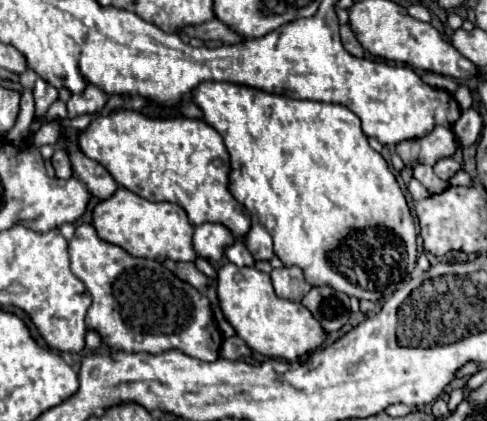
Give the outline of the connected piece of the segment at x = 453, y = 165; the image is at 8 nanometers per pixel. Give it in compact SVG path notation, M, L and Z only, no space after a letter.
M442 158L442 160L438 160L438 162L434 164L434 172L436 172L436 176L440 176L442 180L452 178L458 170L460 170L460 164L458 164L454 158Z

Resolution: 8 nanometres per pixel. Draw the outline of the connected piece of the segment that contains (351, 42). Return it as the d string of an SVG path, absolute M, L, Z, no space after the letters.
M348 24L340 28L340 36L342 36L342 44L344 44L344 48L346 48L352 56L356 56L356 58L362 58L362 56L364 56L364 48L362 48L362 44L358 42L354 30L352 30Z

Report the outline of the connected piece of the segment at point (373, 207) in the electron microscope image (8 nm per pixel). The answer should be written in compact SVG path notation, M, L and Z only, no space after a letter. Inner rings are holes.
M202 82L200 86L196 86L192 90L192 100L196 106L200 106L202 114L204 114L204 122L210 124L222 138L226 144L226 150L230 154L230 192L232 196L246 206L246 210L256 216L260 220L260 224L272 234L274 238L274 254L282 260L284 266L300 266L304 270L306 280L312 286L322 286L322 284L330 284L334 290L344 292L348 296L356 296L360 300L382 300L392 296L392 292L396 292L396 286L414 270L416 266L416 230L414 230L414 222L412 222L412 214L408 208L408 202L394 178L394 174L390 174L390 168L386 164L386 160L372 150L372 146L368 144L368 136L362 132L360 128L360 118L348 110L346 106L338 106L338 104L324 104L324 102L310 102L310 100L294 100L288 96L276 96L276 94L268 94L264 90L258 88L250 88L250 86L240 86L240 84L230 84L230 82ZM388 264L404 264L404 266L396 266L396 274L392 274L392 278L388 278Z

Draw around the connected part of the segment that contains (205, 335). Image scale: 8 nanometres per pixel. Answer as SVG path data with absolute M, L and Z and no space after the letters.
M92 224L76 226L74 238L68 242L68 252L72 272L92 294L86 324L100 332L108 348L148 354L162 354L176 348L206 362L218 358L224 336L214 322L208 298L176 278L164 264L130 256L120 246L100 240Z

